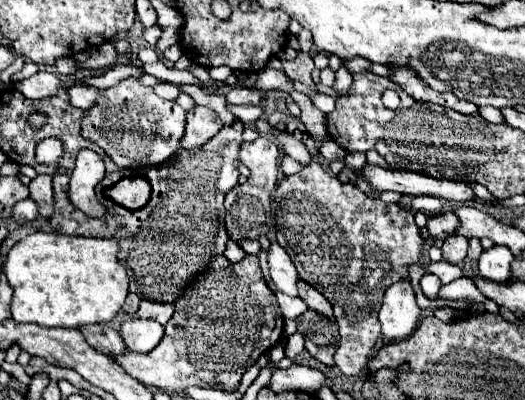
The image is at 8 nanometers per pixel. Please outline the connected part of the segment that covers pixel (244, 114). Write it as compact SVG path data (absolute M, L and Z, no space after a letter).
M227 104L227 110L237 118L237 120L241 120L241 122L245 122L245 124L251 124L253 120L257 120L257 118L261 118L263 116L263 108L261 106L233 106L233 104Z

